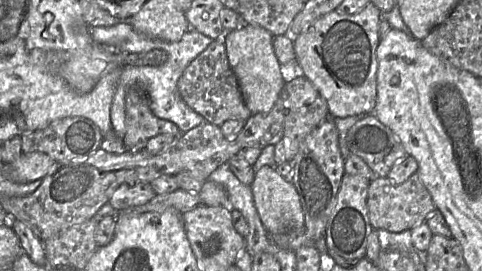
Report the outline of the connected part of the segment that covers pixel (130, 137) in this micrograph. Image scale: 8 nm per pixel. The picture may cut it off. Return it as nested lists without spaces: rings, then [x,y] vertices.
[[[140,86],[129,88],[125,98],[126,133],[123,142],[127,150],[144,150],[148,140],[158,134],[179,136],[178,126],[155,116],[147,92]]]

